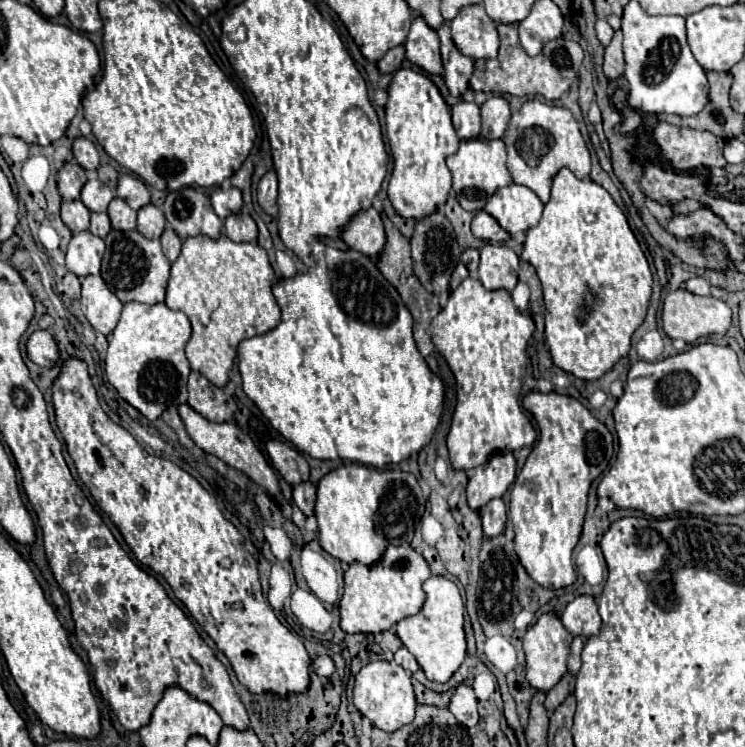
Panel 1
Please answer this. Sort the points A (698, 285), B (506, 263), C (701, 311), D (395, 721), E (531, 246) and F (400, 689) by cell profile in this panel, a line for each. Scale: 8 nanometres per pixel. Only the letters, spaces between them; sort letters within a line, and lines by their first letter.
A
B
C
D F
E

